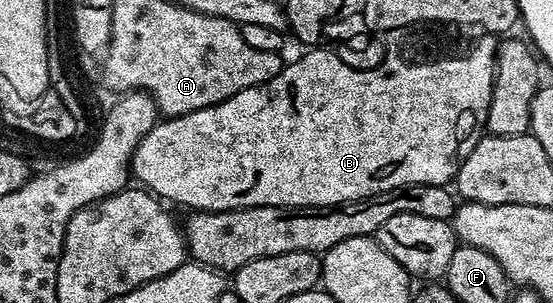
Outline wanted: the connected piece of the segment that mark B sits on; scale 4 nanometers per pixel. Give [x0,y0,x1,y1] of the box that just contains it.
[130,47,494,213]

